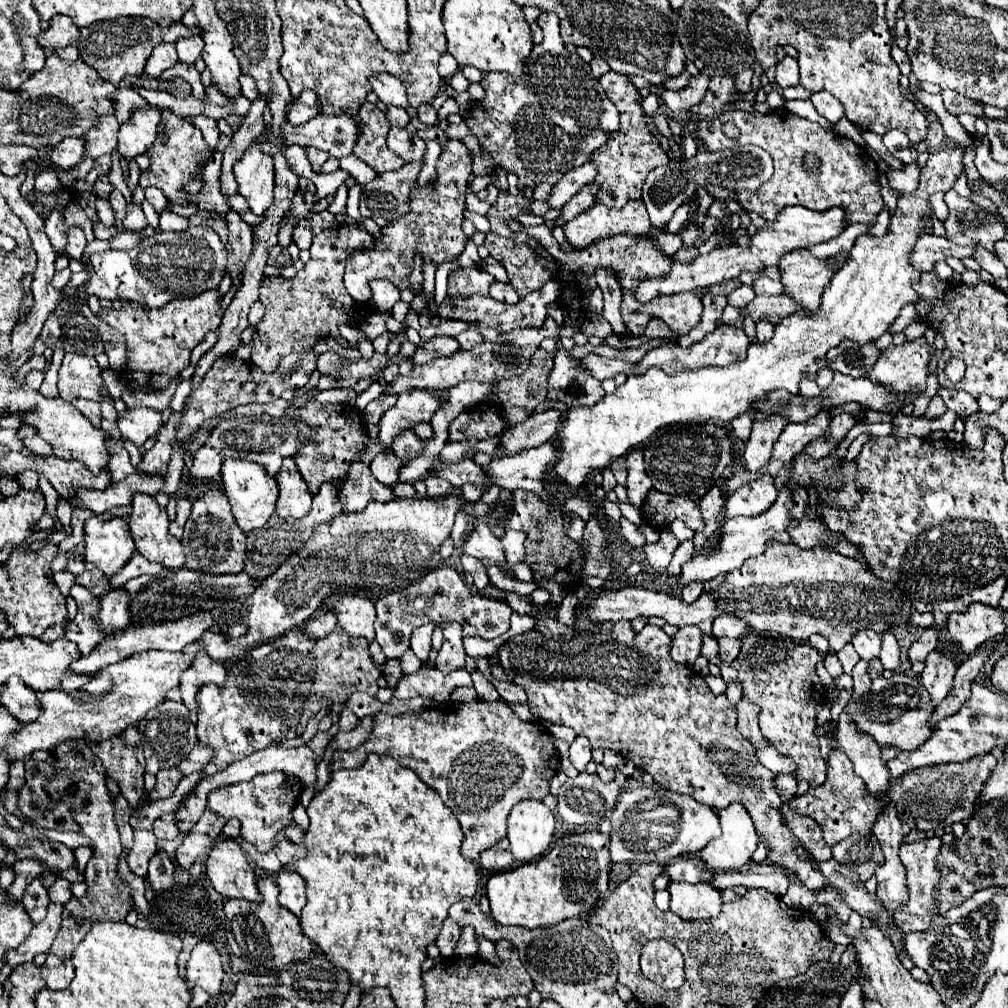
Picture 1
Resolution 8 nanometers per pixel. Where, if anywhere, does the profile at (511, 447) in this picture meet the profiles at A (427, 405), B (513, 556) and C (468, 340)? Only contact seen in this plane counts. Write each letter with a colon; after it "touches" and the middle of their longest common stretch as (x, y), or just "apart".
A: apart
B: apart
C: apart

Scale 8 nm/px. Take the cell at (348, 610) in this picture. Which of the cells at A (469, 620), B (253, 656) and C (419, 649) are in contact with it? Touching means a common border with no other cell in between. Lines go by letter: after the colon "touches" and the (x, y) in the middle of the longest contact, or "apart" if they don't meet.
A: touches (374, 621)
B: touches (353, 635)
C: apart

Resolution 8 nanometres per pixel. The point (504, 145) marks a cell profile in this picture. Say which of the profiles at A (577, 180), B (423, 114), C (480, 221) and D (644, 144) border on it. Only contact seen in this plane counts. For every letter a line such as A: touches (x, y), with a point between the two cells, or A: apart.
A: touches (570, 169)
B: apart
C: apart
D: touches (618, 114)

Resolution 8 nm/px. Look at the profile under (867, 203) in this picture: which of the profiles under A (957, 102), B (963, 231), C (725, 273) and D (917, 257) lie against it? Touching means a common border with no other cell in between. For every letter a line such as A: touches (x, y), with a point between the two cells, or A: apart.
A: apart
B: apart
C: touches (813, 210)
D: apart

